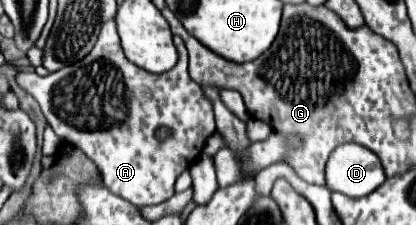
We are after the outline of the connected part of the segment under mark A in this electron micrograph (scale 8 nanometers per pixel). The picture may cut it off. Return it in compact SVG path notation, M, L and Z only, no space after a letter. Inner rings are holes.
M108 20L100 30L96 46L80 62L64 66L62 70L52 72L46 78L38 76L36 72L18 74L18 86L36 98L36 102L42 108L42 114L46 116L52 130L60 136L60 140L64 144L72 144L80 148L98 166L104 178L104 184L114 194L120 194L120 198L132 202L134 206L160 204L168 200L174 194L176 178L188 166L192 166L194 160L198 160L208 136L216 132L212 104L202 94L202 88L188 74L186 46L182 38L178 36L173 37L173 42L180 54L178 64L164 74L144 72L142 68L138 68L124 56L120 46L120 36L116 32L116 22ZM158 128L168 128L170 136L166 140L160 140L156 136Z

